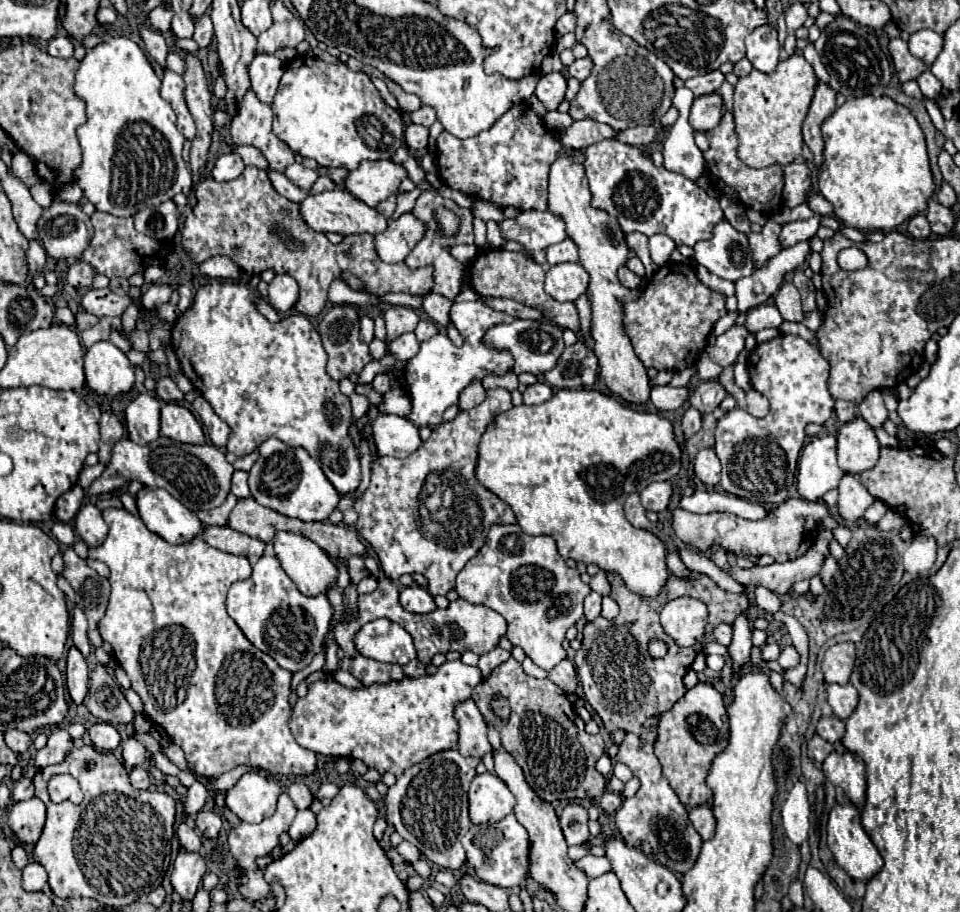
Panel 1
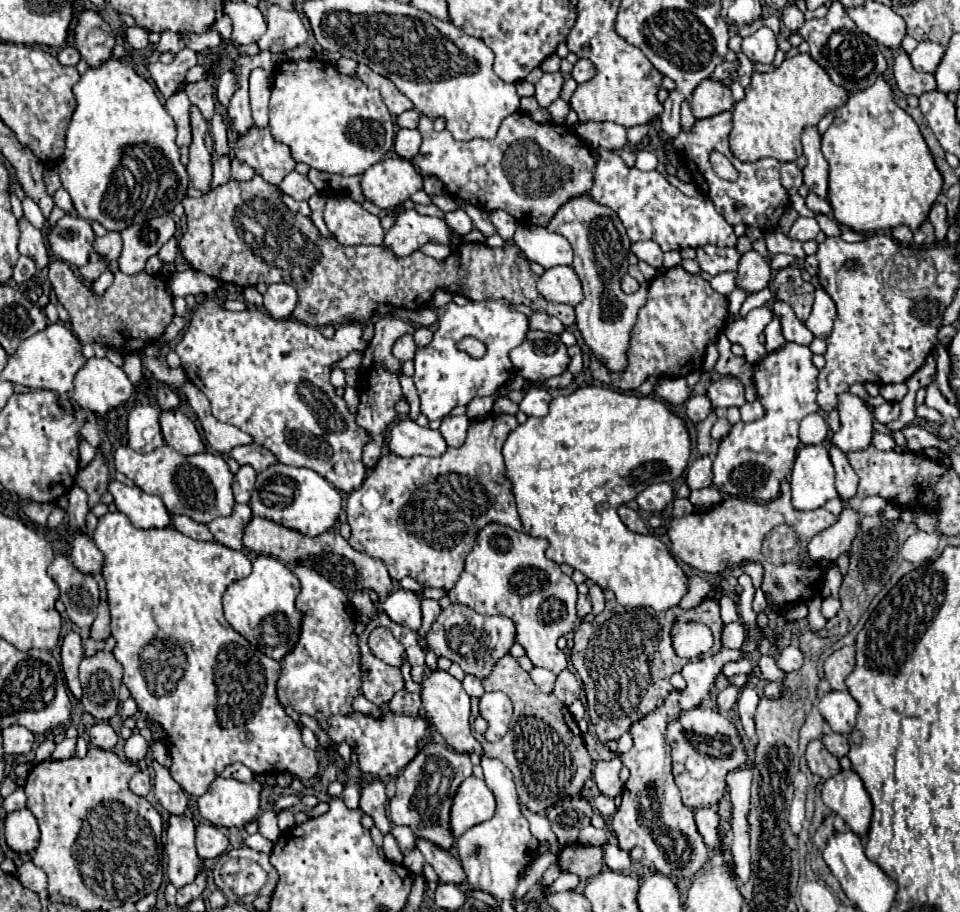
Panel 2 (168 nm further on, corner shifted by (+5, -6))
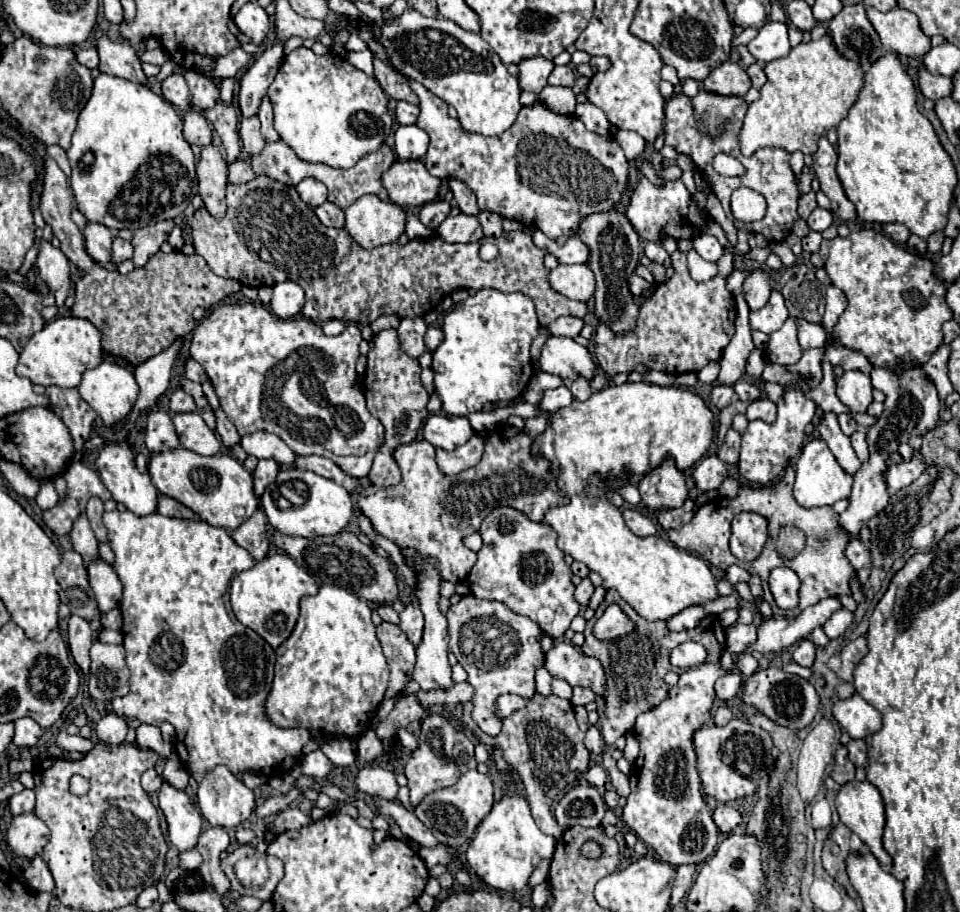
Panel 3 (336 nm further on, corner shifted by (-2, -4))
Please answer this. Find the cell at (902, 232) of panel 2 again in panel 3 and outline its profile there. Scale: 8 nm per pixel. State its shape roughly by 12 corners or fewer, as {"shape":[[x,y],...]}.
{"shape":[[883,224],[883,232],[905,244],[911,232],[903,224]]}

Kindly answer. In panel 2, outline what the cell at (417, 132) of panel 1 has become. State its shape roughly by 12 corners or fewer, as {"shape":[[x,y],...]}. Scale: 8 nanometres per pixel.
{"shape":[[400,128],[394,150],[400,158],[412,160],[422,144],[418,130]]}

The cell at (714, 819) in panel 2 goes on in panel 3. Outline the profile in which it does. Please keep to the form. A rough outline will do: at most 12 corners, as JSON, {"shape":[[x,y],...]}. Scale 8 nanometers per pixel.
{"shape":[[719,804],[713,820],[723,834],[731,834],[741,824],[741,814]]}

